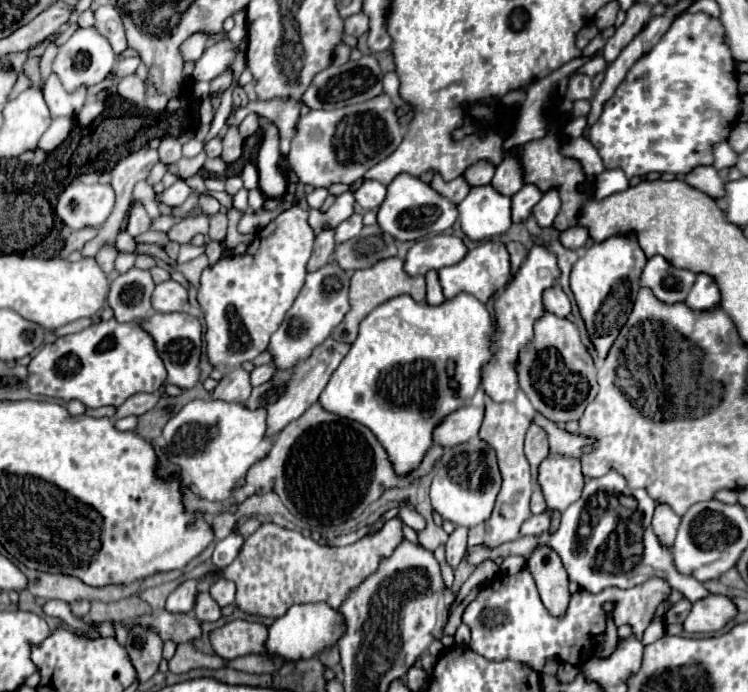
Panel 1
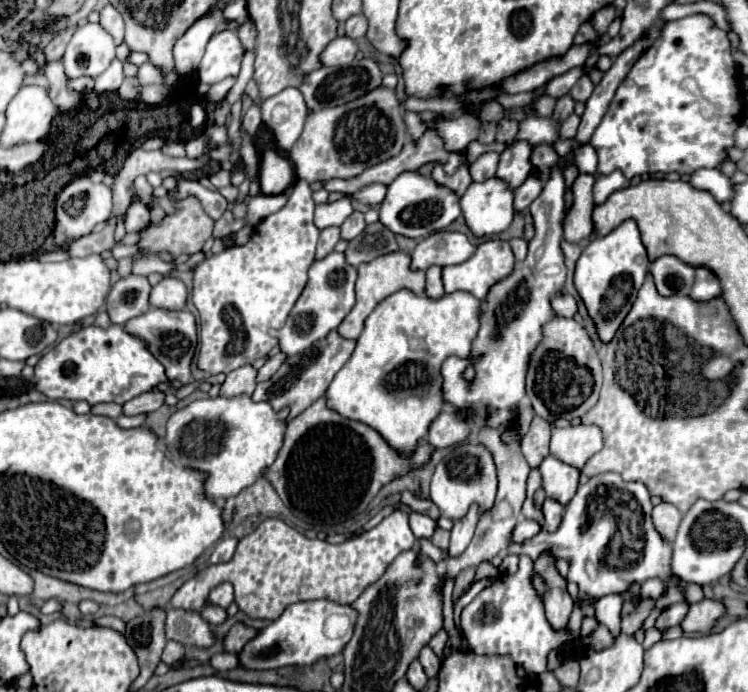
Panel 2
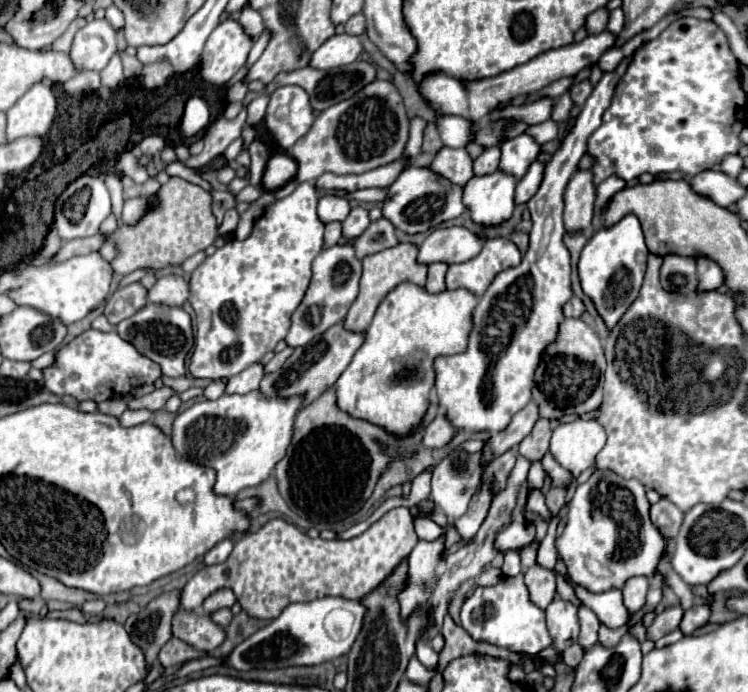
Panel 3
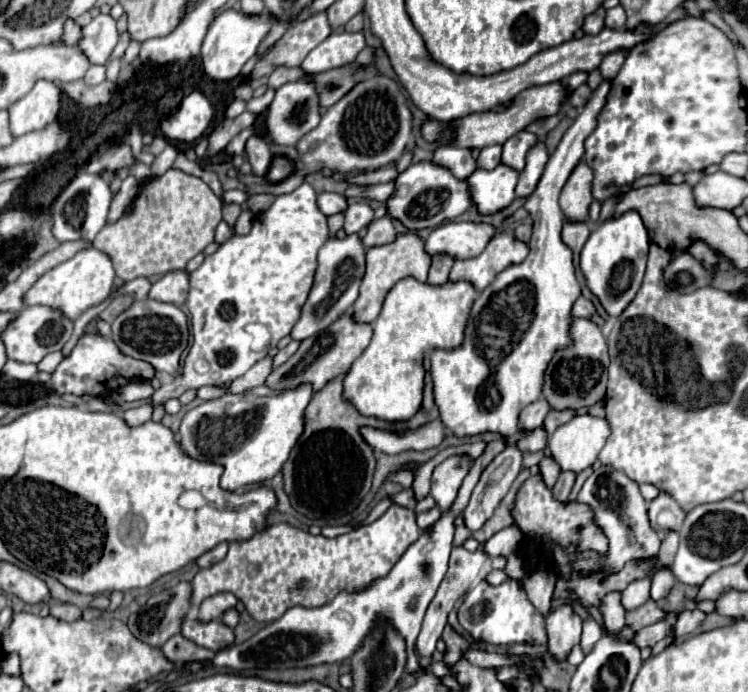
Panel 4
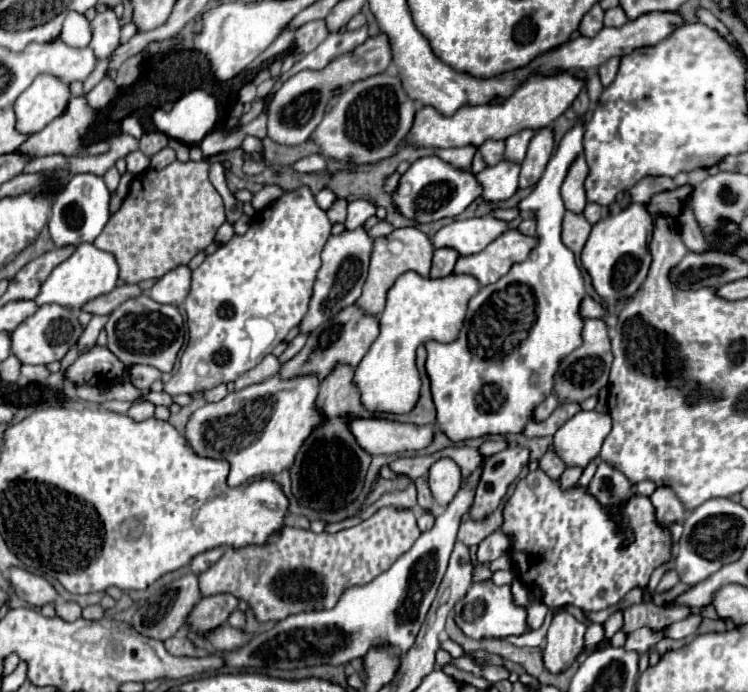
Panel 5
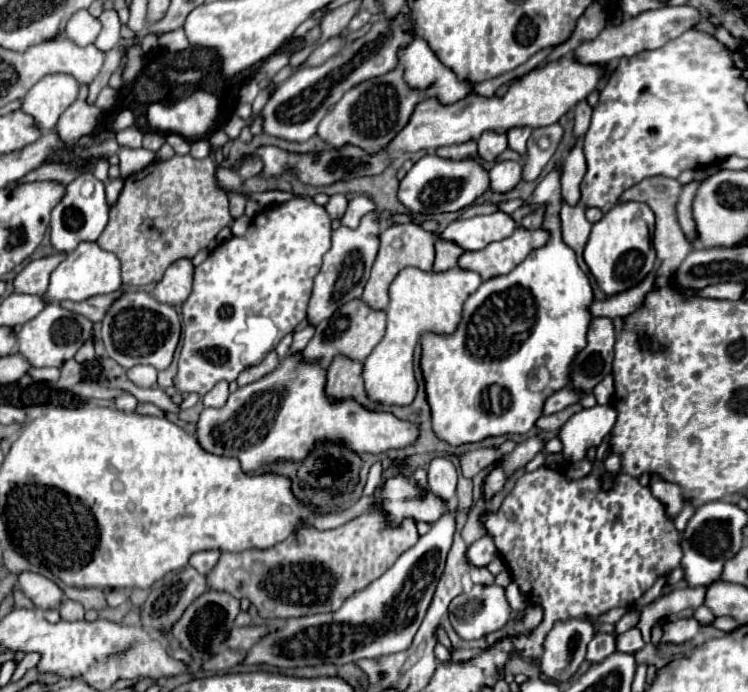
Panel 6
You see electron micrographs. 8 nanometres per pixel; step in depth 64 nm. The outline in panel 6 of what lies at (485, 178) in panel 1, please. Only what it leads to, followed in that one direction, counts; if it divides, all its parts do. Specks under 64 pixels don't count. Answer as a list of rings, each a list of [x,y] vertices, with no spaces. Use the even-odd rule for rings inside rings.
[[[488,130],[478,138],[478,156],[482,156],[488,162],[496,160],[506,148],[508,148],[508,140],[504,132]]]

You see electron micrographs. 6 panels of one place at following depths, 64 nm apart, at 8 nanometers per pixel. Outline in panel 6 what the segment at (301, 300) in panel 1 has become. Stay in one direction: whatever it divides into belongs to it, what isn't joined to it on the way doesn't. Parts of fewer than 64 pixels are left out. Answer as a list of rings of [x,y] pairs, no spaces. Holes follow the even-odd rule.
[[[368,212],[358,228],[340,226],[332,232],[332,248],[324,254],[324,264],[314,278],[314,290],[308,304],[308,322],[318,324],[324,318],[330,318],[342,304],[352,298],[362,296],[364,284],[370,276],[370,268],[376,260],[376,252],[380,246],[380,218],[378,212]]]

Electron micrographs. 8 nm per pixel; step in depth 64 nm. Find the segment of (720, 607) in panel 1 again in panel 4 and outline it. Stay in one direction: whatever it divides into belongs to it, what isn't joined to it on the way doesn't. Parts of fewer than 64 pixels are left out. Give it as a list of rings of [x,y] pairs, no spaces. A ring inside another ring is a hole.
[[[684,610],[678,616],[678,620],[676,620],[674,628],[672,628],[674,636],[684,636],[684,634],[690,634],[690,632],[694,634],[704,618],[706,618],[706,614],[700,612],[700,610]]]

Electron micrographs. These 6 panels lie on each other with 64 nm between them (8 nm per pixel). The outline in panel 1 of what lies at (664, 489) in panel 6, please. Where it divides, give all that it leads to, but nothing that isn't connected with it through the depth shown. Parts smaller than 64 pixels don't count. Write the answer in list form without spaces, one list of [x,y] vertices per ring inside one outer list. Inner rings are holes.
[[[658,504],[652,520],[652,528],[658,536],[658,540],[664,546],[672,546],[676,538],[676,530],[680,526],[680,516],[668,506],[668,504]]]

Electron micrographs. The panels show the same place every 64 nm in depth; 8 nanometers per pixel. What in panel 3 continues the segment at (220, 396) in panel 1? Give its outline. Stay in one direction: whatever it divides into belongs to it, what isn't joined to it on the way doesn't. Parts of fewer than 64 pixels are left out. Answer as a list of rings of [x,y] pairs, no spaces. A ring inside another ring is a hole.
[[[252,364],[244,372],[232,376],[226,384],[228,394],[248,394],[260,386],[260,380],[264,378],[264,366]]]

